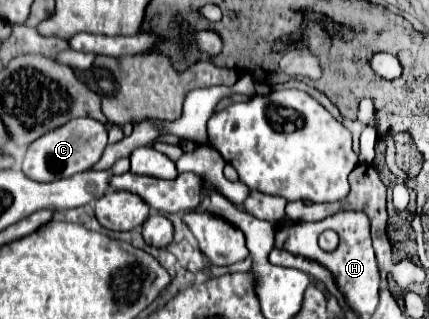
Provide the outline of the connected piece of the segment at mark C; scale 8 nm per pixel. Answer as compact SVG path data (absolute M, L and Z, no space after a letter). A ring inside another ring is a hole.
M74 118L58 126L56 130L46 132L40 140L28 146L22 162L22 172L36 182L54 182L60 178L70 178L78 172L88 170L94 162L98 162L106 144L108 132L102 122L94 118Z

